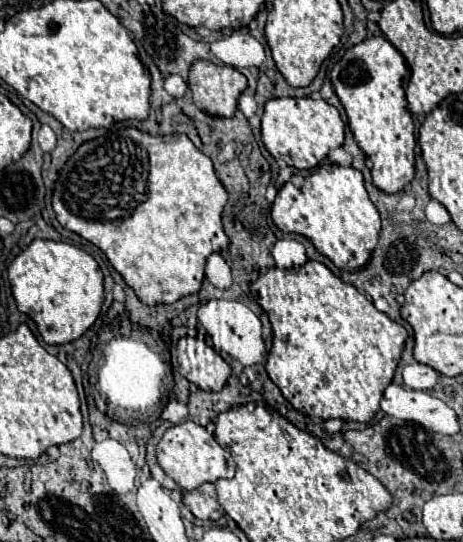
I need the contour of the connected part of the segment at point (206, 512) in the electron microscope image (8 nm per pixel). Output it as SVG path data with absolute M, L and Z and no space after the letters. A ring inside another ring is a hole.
M203 484L191 492L185 492L183 504L193 512L193 516L201 520L219 520L225 514L225 510L217 502L213 484Z

